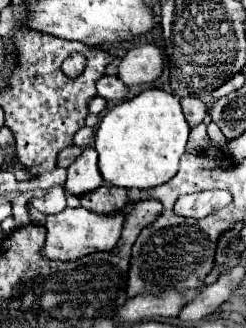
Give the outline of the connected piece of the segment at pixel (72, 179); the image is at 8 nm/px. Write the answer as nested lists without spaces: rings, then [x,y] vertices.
[[[85,147],[83,153],[67,169],[65,189],[73,195],[83,195],[101,187],[101,183],[103,183],[103,177],[97,165],[97,151],[93,147]]]

